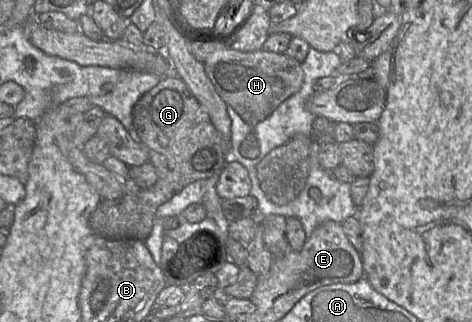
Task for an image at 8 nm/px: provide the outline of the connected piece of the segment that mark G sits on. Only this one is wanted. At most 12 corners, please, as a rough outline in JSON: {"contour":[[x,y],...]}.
{"contour":[[177,75],[132,109],[157,181],[103,199],[94,235],[145,241],[156,210],[220,173],[229,141]]}

